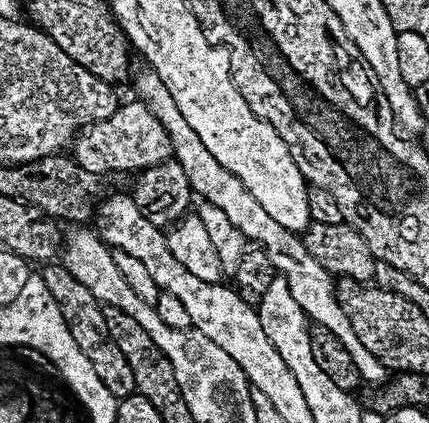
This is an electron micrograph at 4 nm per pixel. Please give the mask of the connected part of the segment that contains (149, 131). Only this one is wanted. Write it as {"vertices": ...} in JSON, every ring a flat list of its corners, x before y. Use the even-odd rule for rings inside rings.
{"vertices":[[139,100,117,105,116,110,105,122,92,122,83,127,74,139,76,163,86,172,101,176,116,174,119,170,139,172,148,166,169,161,172,154,170,136,166,128,154,116,154,112]]}

